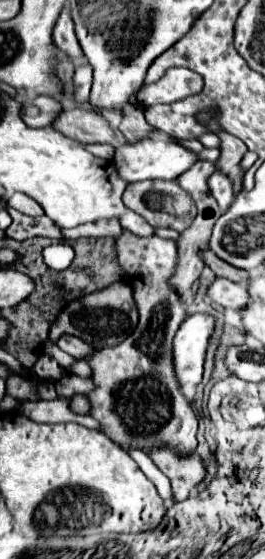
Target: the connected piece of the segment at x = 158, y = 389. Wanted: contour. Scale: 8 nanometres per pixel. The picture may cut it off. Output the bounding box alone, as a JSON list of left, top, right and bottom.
[71,231,205,503]

